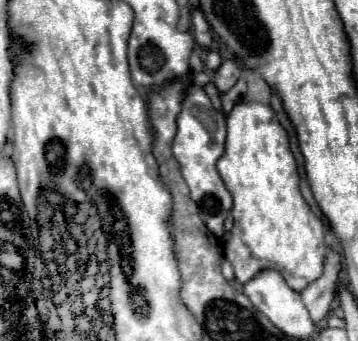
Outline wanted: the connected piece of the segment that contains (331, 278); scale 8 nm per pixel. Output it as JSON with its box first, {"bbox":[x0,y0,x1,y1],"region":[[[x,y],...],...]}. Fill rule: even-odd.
{"bbox":[300,250,342,322],"region":[[[330,250],[324,258],[324,272],[320,278],[316,278],[304,292],[300,292],[302,302],[306,304],[310,318],[314,322],[320,322],[330,314],[332,302],[336,298],[336,284],[338,284],[338,274],[342,270],[340,256],[336,250]]]}

